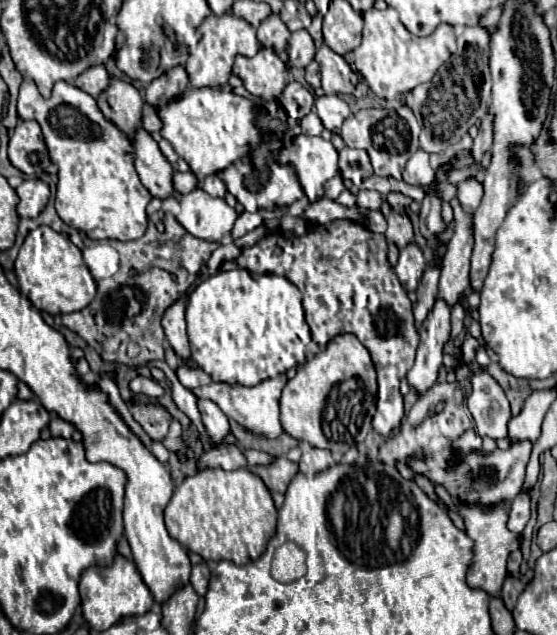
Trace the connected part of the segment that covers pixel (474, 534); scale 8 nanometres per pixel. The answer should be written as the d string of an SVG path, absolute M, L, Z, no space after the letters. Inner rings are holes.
M461 505L461 515L467 527L467 535L475 541L473 547L473 563L467 571L467 585L471 589L483 589L491 597L499 597L503 581L507 577L507 557L511 551L519 549L519 535L511 533L507 529L507 507L505 505L495 505L495 509L481 509L477 505Z

